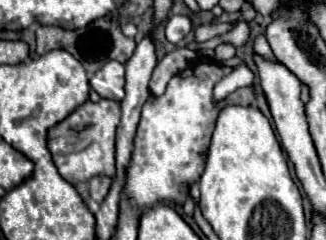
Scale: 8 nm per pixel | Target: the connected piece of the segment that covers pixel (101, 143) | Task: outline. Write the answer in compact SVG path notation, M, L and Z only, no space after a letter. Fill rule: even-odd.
M115 100L85 102L71 116L49 130L49 150L59 174L73 186L87 184L93 176L115 176L115 130L121 120L121 106Z

